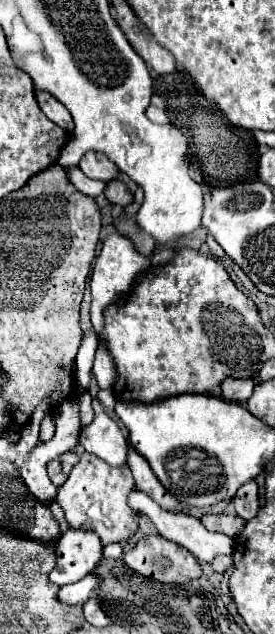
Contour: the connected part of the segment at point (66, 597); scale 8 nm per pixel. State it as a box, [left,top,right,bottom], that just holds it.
[59,574,99,606]

